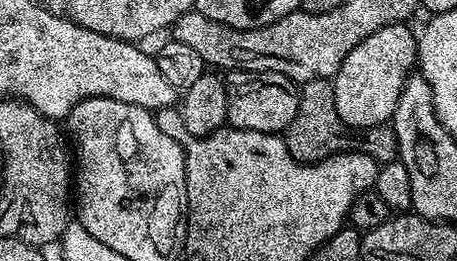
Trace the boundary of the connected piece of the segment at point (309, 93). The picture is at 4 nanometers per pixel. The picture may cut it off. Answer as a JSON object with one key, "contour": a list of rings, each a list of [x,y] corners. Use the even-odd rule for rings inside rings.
{"contour":[[[310,79],[299,87],[297,117],[287,126],[285,142],[289,153],[299,163],[320,163],[328,155],[341,155],[344,151],[356,151],[376,163],[396,162],[399,146],[394,127],[350,127],[341,121],[335,104],[335,88],[322,79]]]}

